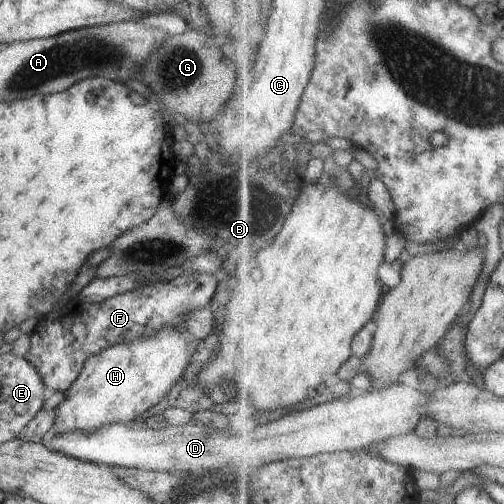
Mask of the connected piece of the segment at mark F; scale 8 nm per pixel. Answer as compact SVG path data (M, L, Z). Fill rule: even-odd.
M184 271L171 282L146 285L117 295L100 304L85 304L72 297L68 302L39 318L30 336L30 350L23 357L36 366L46 387L51 392L67 392L82 371L90 354L100 353L106 347L132 341L139 335L153 333L164 324L179 325L183 314L190 309L218 306L223 293L218 276Z

